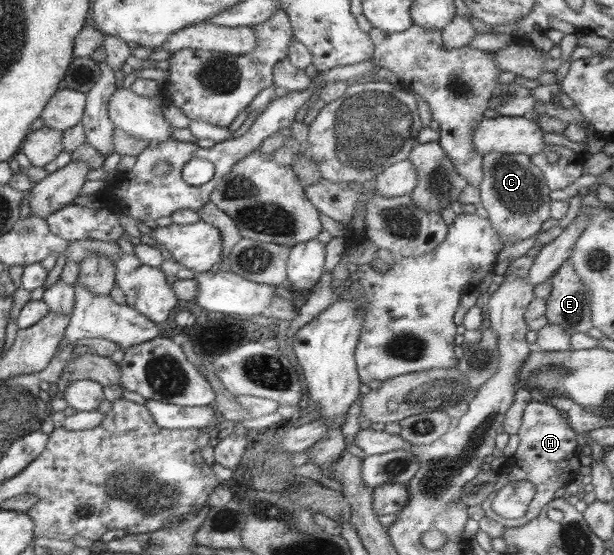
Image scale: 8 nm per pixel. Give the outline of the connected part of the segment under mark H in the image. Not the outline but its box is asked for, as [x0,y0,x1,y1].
[481,398,582,528]

